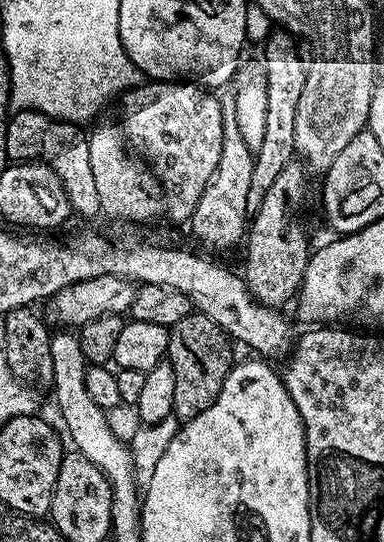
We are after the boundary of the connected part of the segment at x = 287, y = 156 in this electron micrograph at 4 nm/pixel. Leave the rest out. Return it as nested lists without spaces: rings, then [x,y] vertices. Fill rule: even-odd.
[[[272,30],[264,40],[264,47],[266,47],[266,79],[264,78],[264,86],[268,97],[268,114],[264,121],[264,142],[260,144],[260,149],[254,152],[252,182],[248,185],[248,209],[246,213],[250,217],[260,209],[260,201],[264,201],[264,193],[268,193],[268,188],[276,182],[276,176],[284,170],[284,165],[288,165],[295,158],[296,108],[300,106],[300,93],[304,89],[304,81],[308,70],[307,64],[298,56],[298,44],[295,36],[289,30]]]

